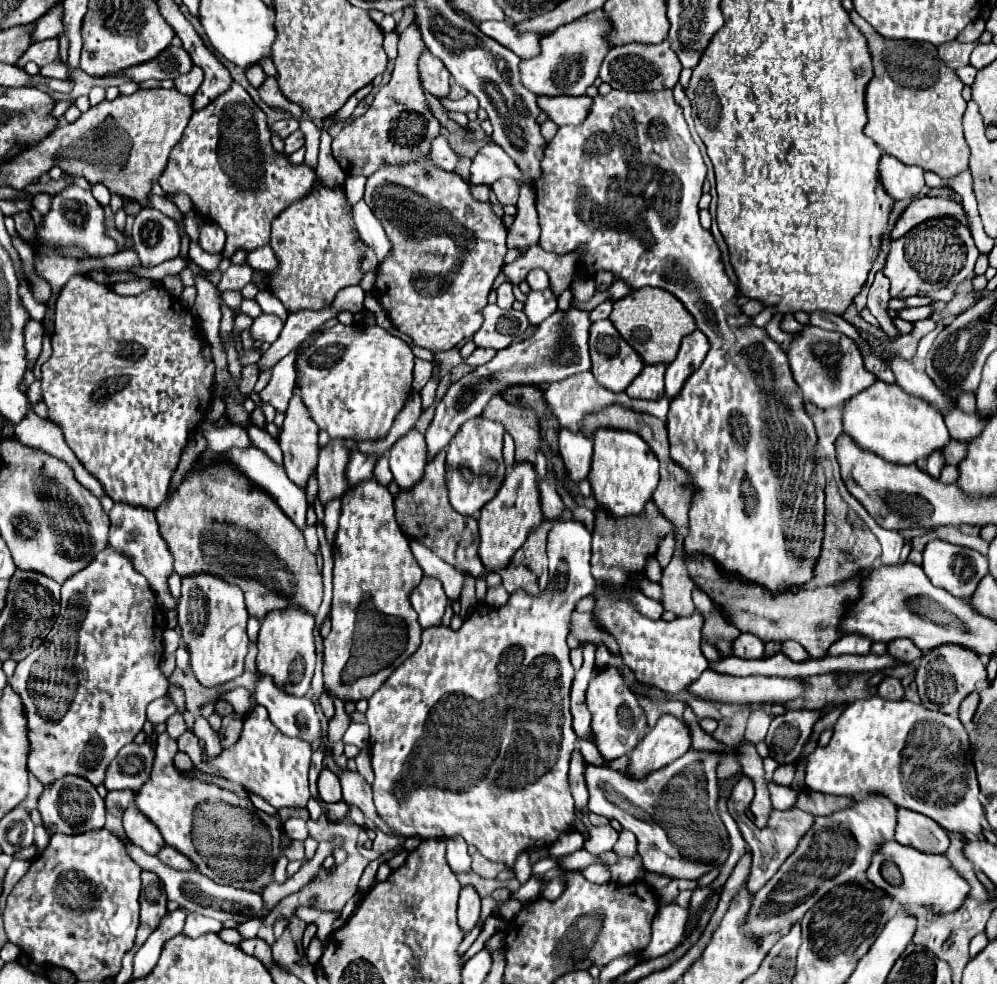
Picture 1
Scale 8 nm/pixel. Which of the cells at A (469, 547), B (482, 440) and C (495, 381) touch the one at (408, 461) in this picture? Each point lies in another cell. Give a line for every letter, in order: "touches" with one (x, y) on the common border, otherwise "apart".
A: touches (421, 478)
B: apart
C: touches (426, 445)

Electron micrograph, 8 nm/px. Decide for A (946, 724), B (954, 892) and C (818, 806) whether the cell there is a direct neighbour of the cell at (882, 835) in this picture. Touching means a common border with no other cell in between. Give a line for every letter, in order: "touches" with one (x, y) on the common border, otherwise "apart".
A: touches (883, 796)
B: touches (872, 857)
C: touches (848, 807)

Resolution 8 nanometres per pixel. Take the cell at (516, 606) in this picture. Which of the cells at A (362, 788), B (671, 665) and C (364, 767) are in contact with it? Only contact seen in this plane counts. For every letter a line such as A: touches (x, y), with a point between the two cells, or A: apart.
A: touches (380, 817)
B: touches (590, 567)
C: touches (372, 769)

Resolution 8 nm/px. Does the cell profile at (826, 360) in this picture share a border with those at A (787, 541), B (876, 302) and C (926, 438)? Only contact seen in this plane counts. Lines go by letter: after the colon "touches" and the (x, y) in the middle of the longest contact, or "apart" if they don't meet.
A: touches (795, 380)
B: apart
C: touches (858, 393)

